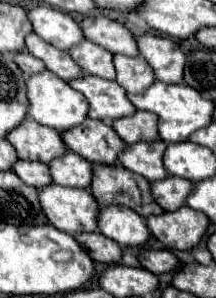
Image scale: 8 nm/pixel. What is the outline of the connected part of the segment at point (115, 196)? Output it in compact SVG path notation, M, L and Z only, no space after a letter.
M93 165L93 181L89 191L99 207L109 203L123 205L141 217L163 213L163 209L151 197L149 181L121 165Z

